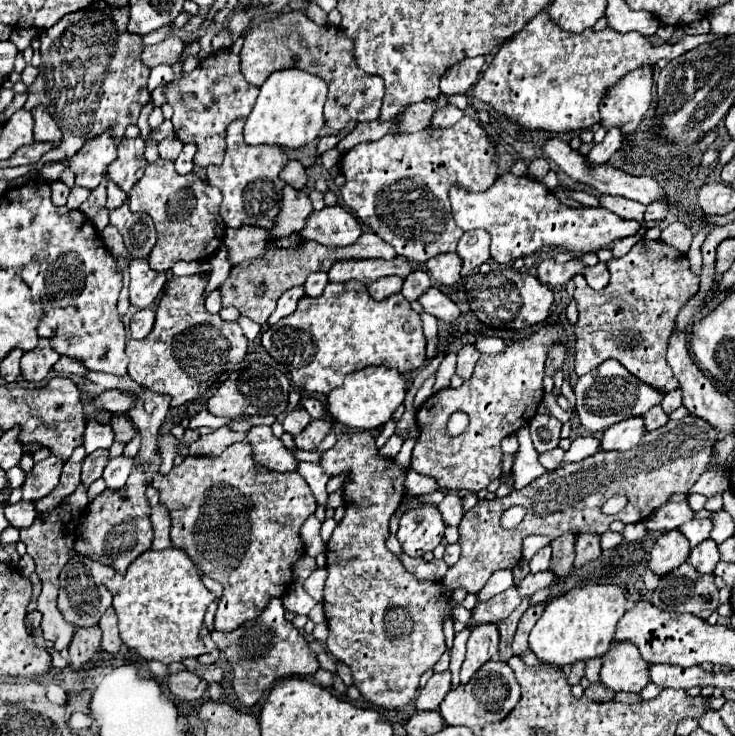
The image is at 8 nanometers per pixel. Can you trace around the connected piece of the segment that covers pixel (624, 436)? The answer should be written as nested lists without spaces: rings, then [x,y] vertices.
[[[644,417],[640,419],[624,419],[612,427],[608,427],[602,435],[602,449],[604,451],[624,451],[636,447],[642,435],[646,433]]]

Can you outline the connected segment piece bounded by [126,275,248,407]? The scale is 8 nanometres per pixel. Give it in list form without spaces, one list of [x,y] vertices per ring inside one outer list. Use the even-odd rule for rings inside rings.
[[[204,275],[172,277],[166,281],[148,339],[130,339],[126,347],[130,359],[128,375],[150,391],[170,395],[174,407],[200,399],[206,387],[212,387],[220,375],[238,369],[248,349],[248,339],[236,321],[224,321],[220,315],[206,311],[206,285],[208,279]]]

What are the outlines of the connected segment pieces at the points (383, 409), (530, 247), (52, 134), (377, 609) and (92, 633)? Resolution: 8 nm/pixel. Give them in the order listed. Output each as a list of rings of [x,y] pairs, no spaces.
[[[384,365],[366,367],[366,369],[360,369],[356,373],[348,375],[344,379],[342,387],[338,387],[336,391],[330,391],[328,413],[336,421],[344,423],[346,427],[354,427],[354,429],[382,427],[394,415],[394,411],[402,405],[406,387],[408,387],[408,381],[404,375],[400,375],[400,371],[392,371]]]
[[[506,173],[482,193],[468,193],[460,187],[450,189],[452,215],[462,231],[484,229],[490,233],[490,255],[496,263],[508,263],[518,257],[532,255],[542,247],[560,247],[570,253],[590,253],[612,247],[616,239],[630,237],[640,223],[634,219],[620,219],[604,207],[568,207],[542,181],[534,177],[516,177]]]
[[[34,107],[32,109],[32,117],[34,117],[34,123],[36,123],[34,125],[34,139],[36,141],[52,141],[52,143],[58,143],[62,139],[56,121],[48,113],[48,107]]]
[[[368,431],[344,433],[336,445],[320,453],[318,465],[328,475],[340,475],[340,467],[346,467],[344,475],[344,507],[346,513],[338,521],[328,545],[326,545],[326,585],[324,585],[324,611],[330,627],[330,637],[326,641],[328,651],[344,661],[350,671],[354,685],[360,689],[362,697],[382,709],[402,709],[406,707],[418,691],[418,681],[424,671],[432,669],[434,663],[446,649],[442,619],[448,617],[446,611],[436,607],[438,593],[450,599],[448,589],[440,581],[418,581],[406,571],[402,561],[386,549],[388,521],[402,503],[406,489],[406,473],[410,467],[400,467],[394,459],[380,455],[374,437]]]
[[[78,627],[72,643],[68,647],[70,651],[70,665],[74,669],[84,667],[92,661],[92,655],[100,651],[100,627]]]

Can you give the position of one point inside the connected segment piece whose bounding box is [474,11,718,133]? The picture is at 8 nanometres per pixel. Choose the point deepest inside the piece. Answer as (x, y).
(543, 78)

